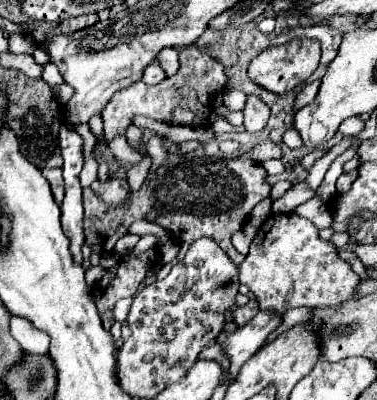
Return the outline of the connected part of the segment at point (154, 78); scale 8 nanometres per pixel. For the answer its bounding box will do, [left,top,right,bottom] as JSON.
[143,62,165,86]

